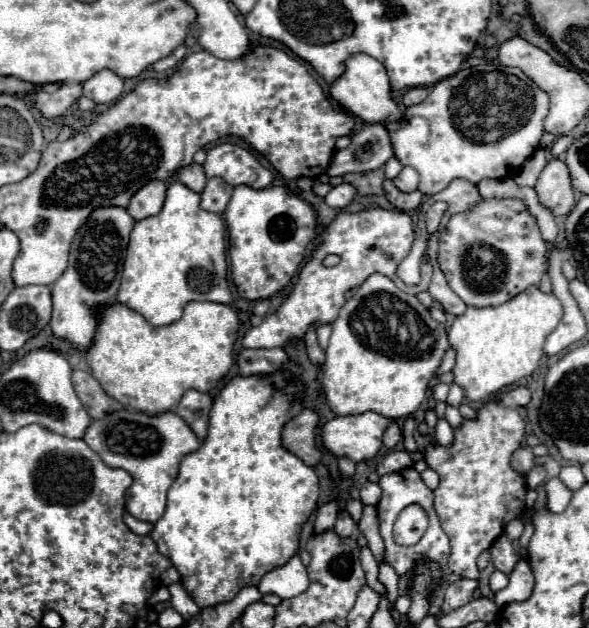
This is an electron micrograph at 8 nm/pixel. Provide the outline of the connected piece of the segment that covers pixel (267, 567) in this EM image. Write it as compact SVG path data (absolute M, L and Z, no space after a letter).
M275 371L271 375L249 375L249 377L239 375L239 377L229 379L223 385L223 389L217 393L217 397L213 399L205 441L201 443L201 447L197 451L185 455L183 461L181 461L179 475L177 475L175 483L171 485L171 489L167 493L167 509L165 509L163 517L155 523L155 527L149 533L149 537L157 543L157 549L161 551L161 555L165 555L165 557L169 557L173 561L175 569L181 573L185 589L195 597L199 607L211 607L211 605L217 605L217 603L223 603L223 601L231 601L241 587L257 585L267 571L271 571L277 565L283 565L285 561L289 561L297 553L299 533L301 533L305 521L309 519L311 511L315 509L315 505L319 501L319 481L317 481L315 471L311 467L307 467L297 455L287 451L283 447L283 443L281 443L283 427L287 425L287 421L291 421L303 409L301 389L303 389L303 379L293 379L289 371Z

